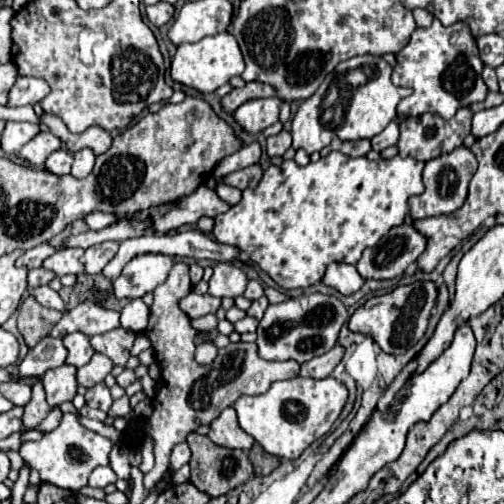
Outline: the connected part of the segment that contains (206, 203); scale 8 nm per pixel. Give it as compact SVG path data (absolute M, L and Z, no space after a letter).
M201 184L193 194L185 196L177 202L169 202L163 206L141 210L135 216L139 216L139 218L151 216L151 220L153 220L151 228L153 230L169 232L169 230L175 230L183 224L195 224L201 216L215 218L217 214L223 214L225 210L229 210L229 204L223 202L215 194L215 190Z

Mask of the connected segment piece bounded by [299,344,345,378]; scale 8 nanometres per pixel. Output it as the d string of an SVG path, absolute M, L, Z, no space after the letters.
M335 344L335 348L331 348L329 352L317 356L317 358L311 358L309 362L303 362L299 376L327 378L333 372L333 368L341 362L343 354L345 354L345 348L341 344Z

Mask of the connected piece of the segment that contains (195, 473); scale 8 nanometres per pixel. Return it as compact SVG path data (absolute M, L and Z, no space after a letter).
M191 432L187 436L187 444L191 448L191 462L189 462L189 466L191 466L191 482L199 490L207 492L211 498L227 494L229 490L245 484L255 474L245 450L233 450L233 448L217 446L207 436L199 436L197 432Z

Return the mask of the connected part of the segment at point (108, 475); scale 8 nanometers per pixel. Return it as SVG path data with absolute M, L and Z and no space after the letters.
M99 466L97 470L93 470L93 474L89 478L91 488L105 488L107 484L113 484L113 482L115 482L115 472L105 466Z

